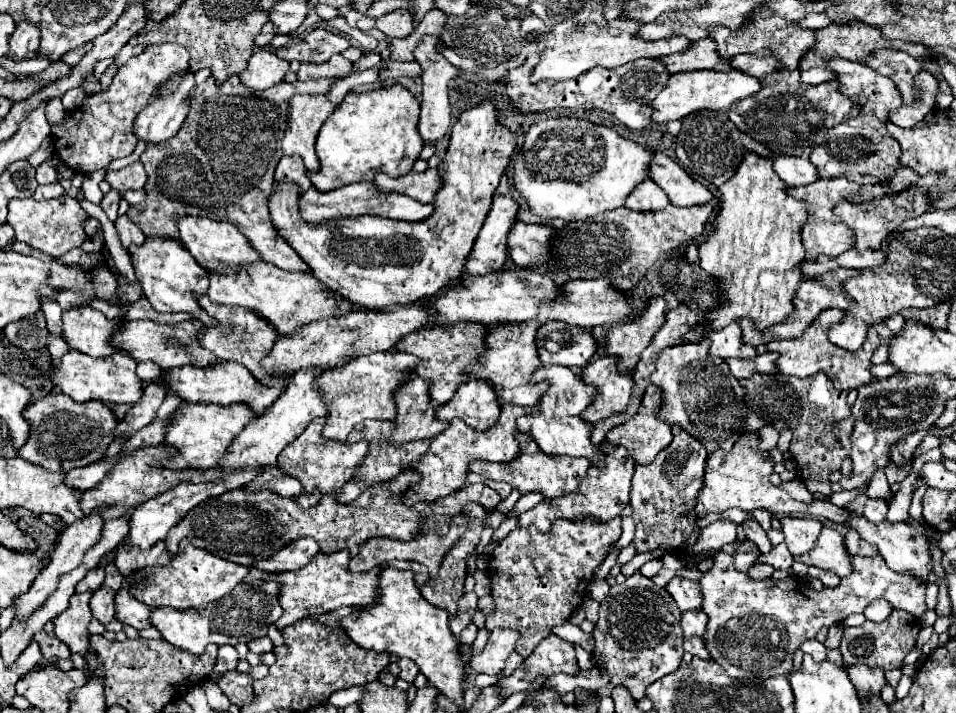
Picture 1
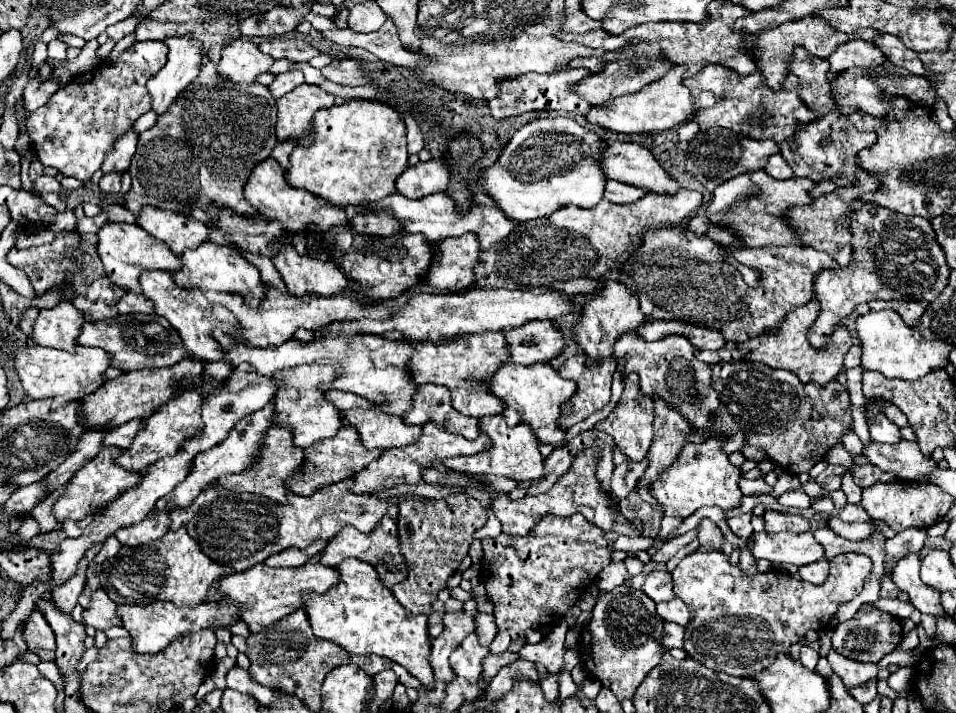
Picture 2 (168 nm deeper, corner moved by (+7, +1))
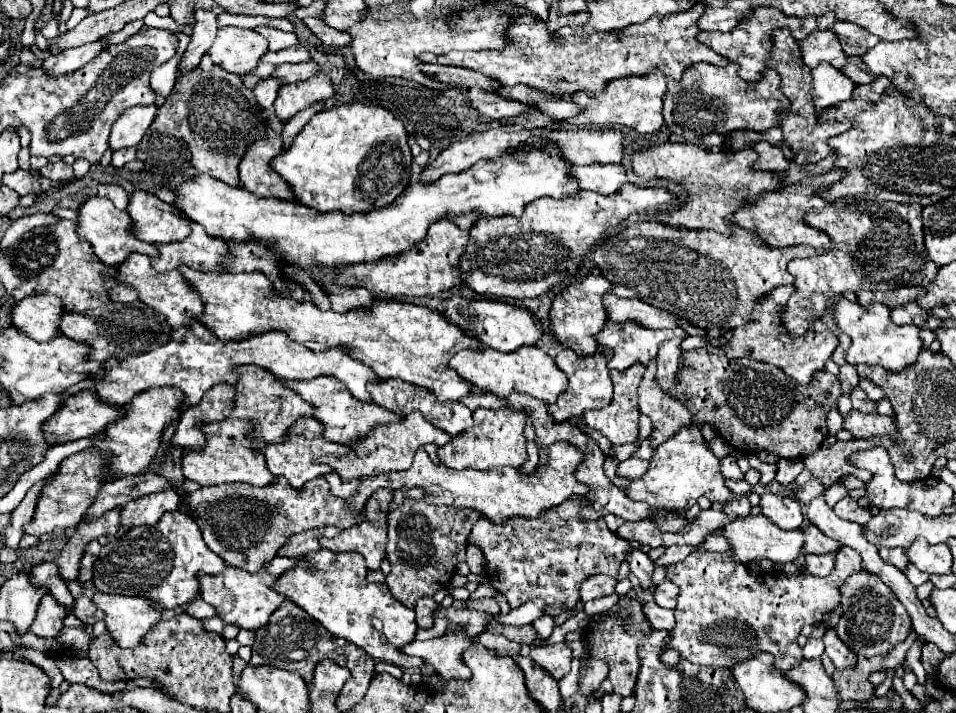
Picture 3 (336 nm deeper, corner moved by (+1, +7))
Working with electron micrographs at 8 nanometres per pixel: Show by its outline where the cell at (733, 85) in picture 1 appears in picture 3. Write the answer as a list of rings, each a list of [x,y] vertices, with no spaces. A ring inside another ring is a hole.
[[[656,69],[650,75],[640,75],[640,77],[624,77],[624,79],[612,79],[608,87],[598,93],[596,97],[586,97],[586,95],[574,95],[572,101],[580,103],[584,109],[568,119],[568,123],[576,127],[596,127],[596,129],[612,129],[616,125],[634,129],[638,133],[654,133],[664,125],[662,119],[662,97],[668,93],[666,85],[666,75]]]

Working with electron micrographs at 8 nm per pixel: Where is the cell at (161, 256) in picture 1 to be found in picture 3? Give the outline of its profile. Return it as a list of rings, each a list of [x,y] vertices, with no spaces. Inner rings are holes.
[[[88,197],[84,205],[80,207],[80,217],[78,217],[78,235],[80,239],[86,239],[92,247],[98,259],[104,265],[110,267],[120,267],[122,261],[132,255],[132,253],[144,253],[148,257],[158,257],[158,245],[156,243],[144,243],[136,239],[132,233],[132,219],[126,211],[120,211],[112,205],[112,201],[106,201],[106,197]]]

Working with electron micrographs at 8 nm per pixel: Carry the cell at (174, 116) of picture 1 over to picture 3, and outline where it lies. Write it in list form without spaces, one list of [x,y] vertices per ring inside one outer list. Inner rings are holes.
[[[196,11],[194,15],[194,27],[192,27],[192,35],[190,35],[190,43],[188,49],[182,55],[182,61],[178,65],[178,75],[180,73],[190,73],[192,69],[196,69],[200,65],[200,59],[204,57],[204,53],[208,53],[208,49],[212,47],[212,41],[216,37],[216,15],[212,11]]]

